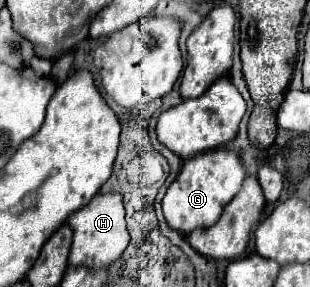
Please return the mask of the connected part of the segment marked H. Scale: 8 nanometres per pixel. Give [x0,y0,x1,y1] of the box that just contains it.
[68,193,130,269]

